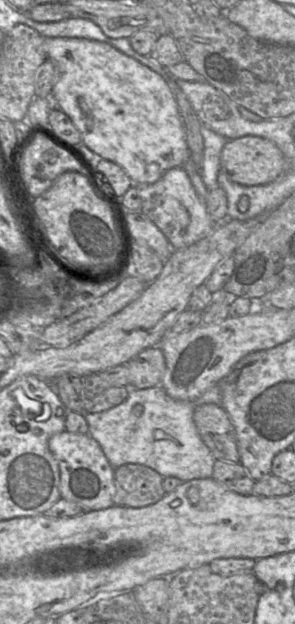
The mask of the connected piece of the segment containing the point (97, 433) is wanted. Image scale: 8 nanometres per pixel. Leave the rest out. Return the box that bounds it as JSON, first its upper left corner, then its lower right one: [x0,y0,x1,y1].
[84,385,222,482]

